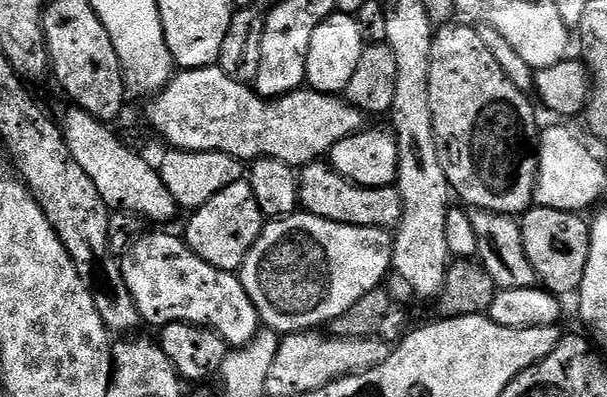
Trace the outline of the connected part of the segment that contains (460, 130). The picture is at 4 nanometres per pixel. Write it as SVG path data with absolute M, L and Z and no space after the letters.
M467 22L455 23L444 23L436 31L429 64L429 110L433 110L433 130L439 143L441 166L452 193L458 199L460 196L468 209L515 218L532 207L535 198L541 123L535 117L532 97L517 90L517 86L505 78L505 70L497 66L479 28Z

